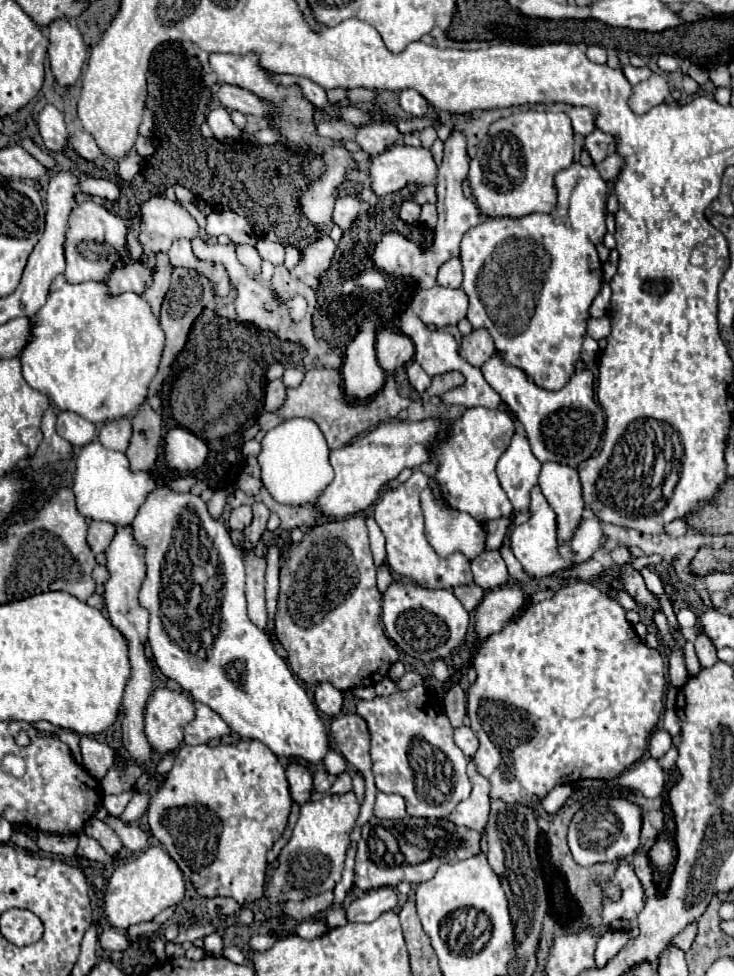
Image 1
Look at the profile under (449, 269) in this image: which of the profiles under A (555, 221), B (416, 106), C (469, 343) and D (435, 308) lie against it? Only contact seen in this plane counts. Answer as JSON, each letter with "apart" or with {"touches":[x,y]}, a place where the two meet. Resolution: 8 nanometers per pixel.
{"A":{"touches":[462,270]},"B":"apart","C":"apart","D":{"touches":[447,287]}}

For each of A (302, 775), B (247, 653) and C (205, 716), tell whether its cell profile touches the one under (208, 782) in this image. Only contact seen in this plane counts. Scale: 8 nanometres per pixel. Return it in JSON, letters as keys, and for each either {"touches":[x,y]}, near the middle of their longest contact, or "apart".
{"A":{"touches":[288,783]},"B":{"touches":[264,745]},"C":{"touches":[194,745]}}

